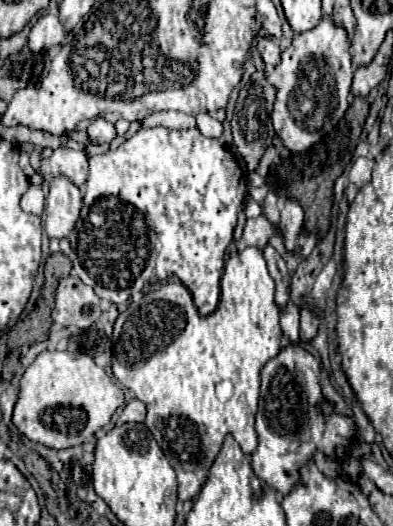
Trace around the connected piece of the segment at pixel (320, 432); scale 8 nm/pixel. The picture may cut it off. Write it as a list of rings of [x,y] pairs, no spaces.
[[[290,344],[282,348],[270,362],[266,362],[260,374],[262,386],[256,414],[258,448],[252,452],[252,470],[262,482],[280,494],[288,494],[294,488],[294,482],[298,482],[298,470],[310,460],[312,452],[322,450],[326,456],[338,458],[342,450],[344,458],[346,448],[356,438],[354,422],[350,418],[334,412],[324,420],[324,416],[318,412],[316,402],[324,400],[318,386],[318,372],[318,360],[300,346]]]

